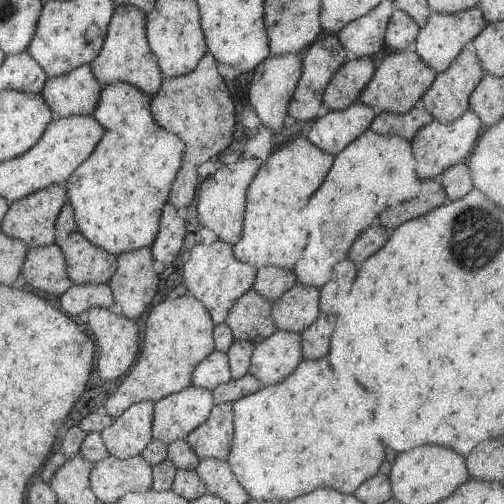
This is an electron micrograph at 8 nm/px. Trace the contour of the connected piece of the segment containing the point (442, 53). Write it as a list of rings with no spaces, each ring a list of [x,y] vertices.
[[[478,7],[453,14],[430,12],[427,23],[418,30],[415,53],[419,59],[436,74],[443,73],[459,55],[464,45],[473,41],[486,26],[486,21]]]

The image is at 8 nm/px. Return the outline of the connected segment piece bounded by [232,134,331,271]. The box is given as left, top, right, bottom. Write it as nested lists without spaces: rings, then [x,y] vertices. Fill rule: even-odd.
[[[303,134],[275,150],[247,188],[242,232],[232,247],[233,257],[255,270],[271,266],[293,271],[309,236],[307,212],[311,211],[311,196],[324,185],[327,172],[331,172],[331,155],[318,150]]]

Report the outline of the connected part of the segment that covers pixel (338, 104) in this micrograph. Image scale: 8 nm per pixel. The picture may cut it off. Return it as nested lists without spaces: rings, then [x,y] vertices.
[[[369,57],[345,62],[329,80],[322,104],[328,111],[343,111],[355,102],[373,77],[375,66]]]

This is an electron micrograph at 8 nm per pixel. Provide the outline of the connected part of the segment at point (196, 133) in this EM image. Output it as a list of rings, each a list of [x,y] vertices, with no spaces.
[[[206,52],[192,72],[174,78],[163,76],[159,91],[150,100],[153,121],[167,132],[177,134],[184,143],[181,167],[171,184],[167,201],[176,210],[191,203],[199,189],[197,184],[202,183],[196,169],[232,148],[235,126],[233,100],[223,78],[217,73],[217,64],[215,58]]]

